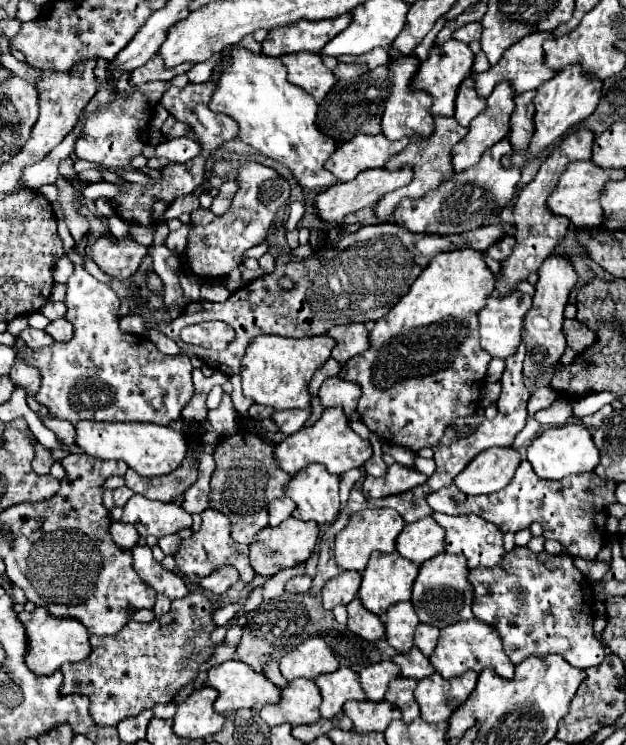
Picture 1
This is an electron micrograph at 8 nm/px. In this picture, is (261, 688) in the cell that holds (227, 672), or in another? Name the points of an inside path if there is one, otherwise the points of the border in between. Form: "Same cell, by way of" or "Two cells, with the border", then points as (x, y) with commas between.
Same cell, by way of (243, 681)

